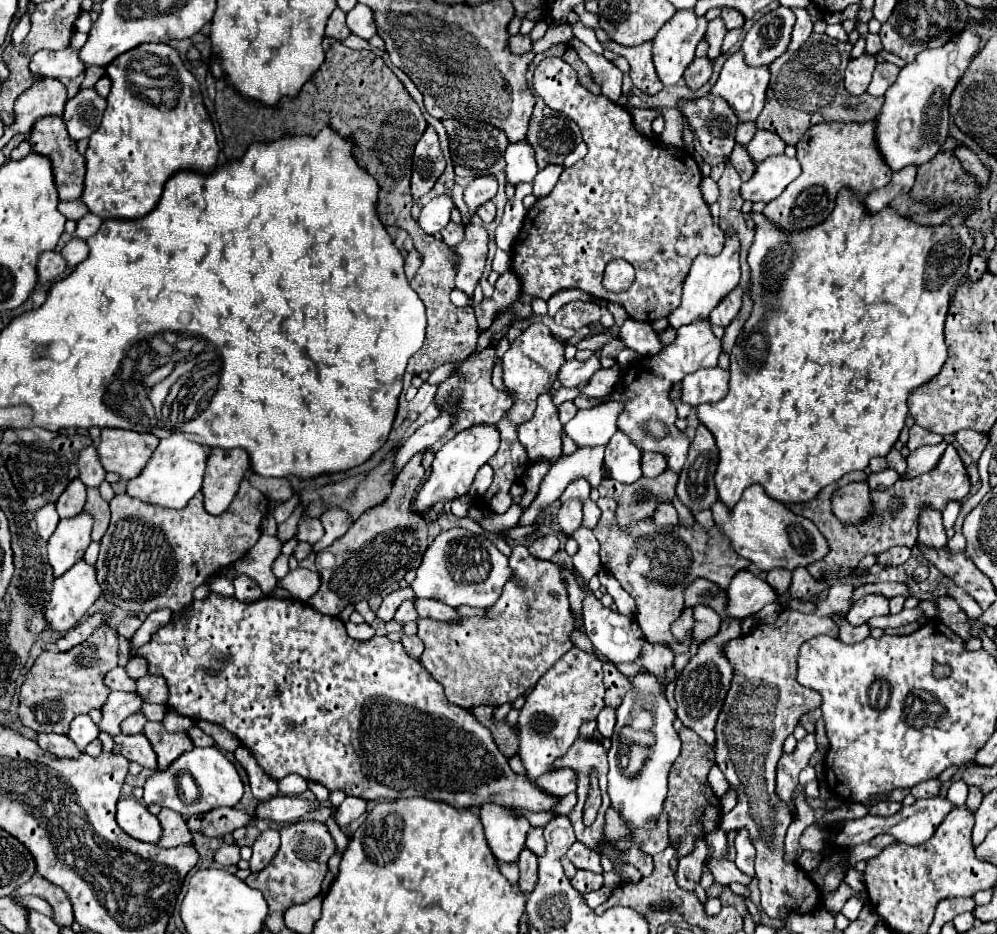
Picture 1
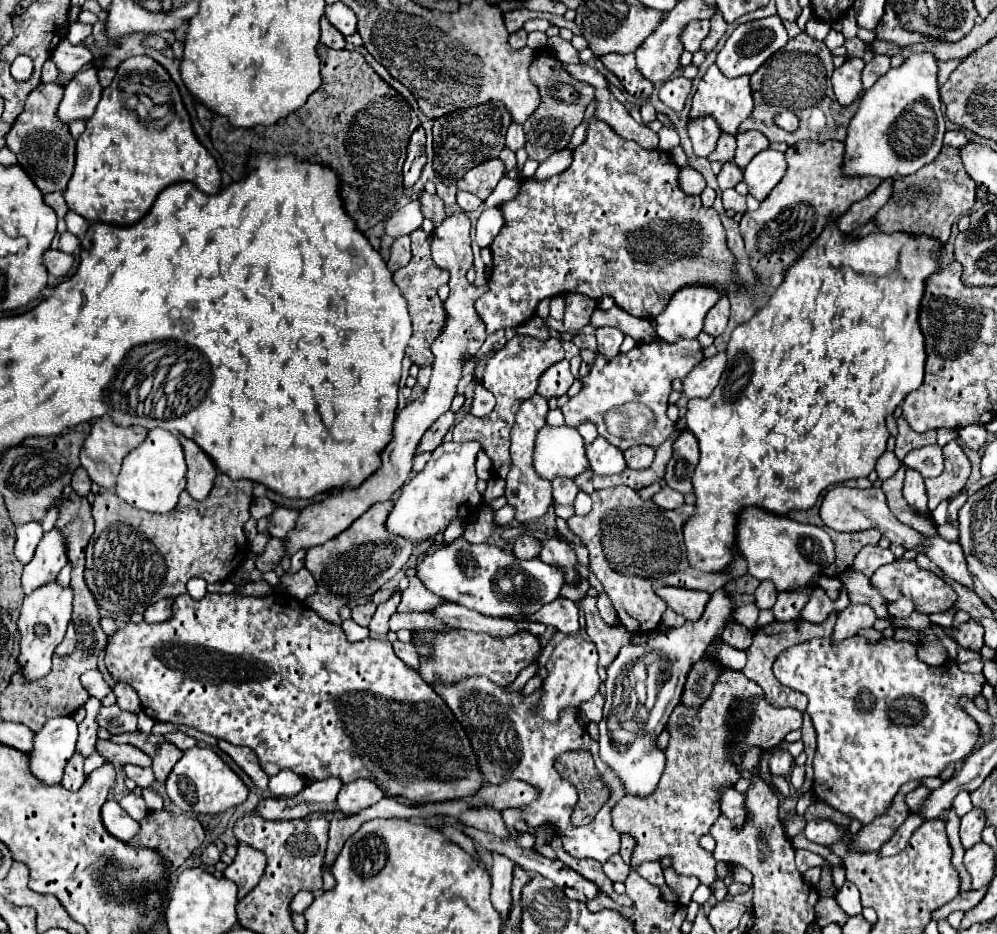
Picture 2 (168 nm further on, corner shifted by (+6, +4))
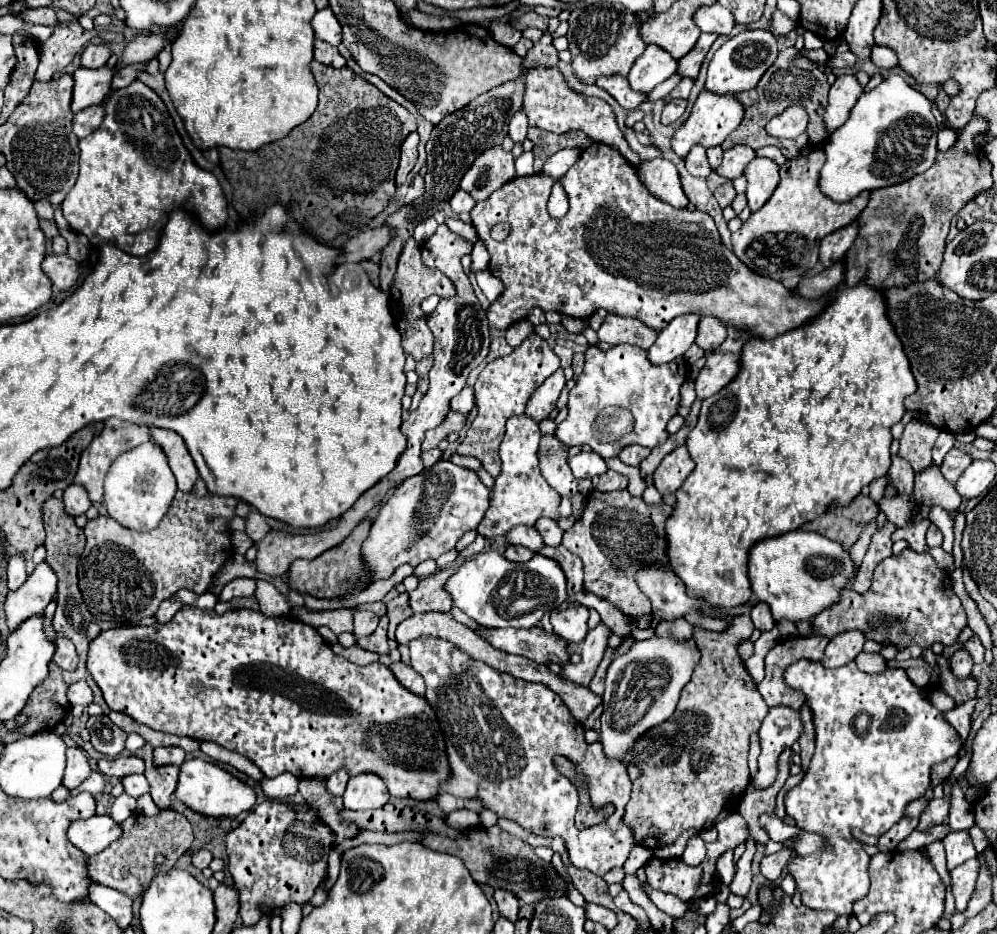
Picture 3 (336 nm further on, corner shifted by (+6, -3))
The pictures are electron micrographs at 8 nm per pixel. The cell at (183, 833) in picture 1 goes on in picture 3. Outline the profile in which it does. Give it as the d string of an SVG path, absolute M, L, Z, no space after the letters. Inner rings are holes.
M136 811L126 821L122 821L120 827L122 827L122 837L112 841L112 845L108 845L104 851L88 857L86 869L92 881L112 887L116 891L122 891L126 895L132 895L134 913L138 913L140 901L142 901L142 889L148 889L150 879L158 871L170 869L178 861L178 857L190 849L194 835L186 817L176 811L160 811L156 817L146 817ZM158 853L166 855L166 863L160 867L154 867L154 857Z

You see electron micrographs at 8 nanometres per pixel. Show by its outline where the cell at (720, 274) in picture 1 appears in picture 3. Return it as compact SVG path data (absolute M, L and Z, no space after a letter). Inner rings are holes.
M692 313L680 315L674 321L670 321L670 325L658 333L658 339L646 351L648 361L652 365L664 365L682 357L696 339L698 321L700 321L700 315L692 315Z

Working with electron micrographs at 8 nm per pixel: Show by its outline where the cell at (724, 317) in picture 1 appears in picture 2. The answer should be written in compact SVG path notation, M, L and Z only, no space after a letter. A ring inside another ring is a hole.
M722 296L708 312L708 318L704 320L704 332L708 332L710 336L720 336L728 324L728 316L730 316L730 302L728 296Z

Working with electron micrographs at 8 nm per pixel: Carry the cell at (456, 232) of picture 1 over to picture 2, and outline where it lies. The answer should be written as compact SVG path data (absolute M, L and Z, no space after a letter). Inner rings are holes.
M422 192L420 196L420 202L424 204L424 216L428 220L434 222L434 226L440 226L444 222L444 216L446 216L446 210L444 210L444 202L440 200L440 196L430 196L426 192Z

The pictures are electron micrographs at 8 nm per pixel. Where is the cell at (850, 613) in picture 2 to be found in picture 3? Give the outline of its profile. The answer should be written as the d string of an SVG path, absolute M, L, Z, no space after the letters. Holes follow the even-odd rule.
M848 631L848 633L840 633L836 635L826 651L824 651L824 657L820 659L820 663L826 667L826 669L838 669L850 661L854 661L854 657L862 651L862 645L864 645L864 635L862 633L856 633L856 631Z

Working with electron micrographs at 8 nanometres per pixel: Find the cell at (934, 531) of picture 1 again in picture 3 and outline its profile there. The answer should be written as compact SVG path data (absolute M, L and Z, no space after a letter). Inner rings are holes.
M894 455L888 477L890 477L890 483L896 487L896 491L900 495L912 495L914 473L912 473L912 467L908 465L906 459L902 459L900 455Z

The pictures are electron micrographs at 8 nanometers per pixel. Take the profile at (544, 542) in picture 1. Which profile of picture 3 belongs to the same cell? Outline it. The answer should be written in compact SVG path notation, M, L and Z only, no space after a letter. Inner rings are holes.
M510 545L510 547L506 547L506 551L504 551L504 557L506 557L508 561L526 563L530 557L534 557L534 553L532 553L530 549L524 549L524 547L520 547L520 545Z

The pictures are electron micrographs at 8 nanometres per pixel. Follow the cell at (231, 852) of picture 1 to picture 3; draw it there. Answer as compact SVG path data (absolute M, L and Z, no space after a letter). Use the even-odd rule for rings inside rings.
M198 849L192 853L192 865L200 871L206 869L210 865L210 861L212 861L212 853L208 849Z

